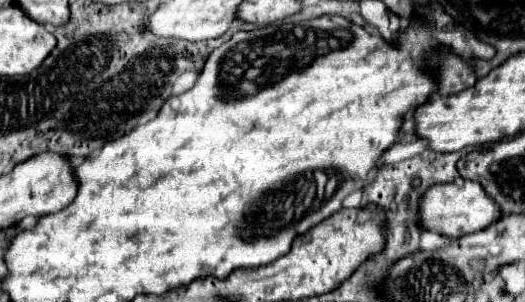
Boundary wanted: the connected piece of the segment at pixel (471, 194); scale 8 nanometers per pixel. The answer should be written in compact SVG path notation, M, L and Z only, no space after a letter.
M462 181L460 185L458 183L432 185L418 201L418 223L420 223L418 227L424 227L426 231L434 231L440 235L448 235L452 239L484 229L494 219L500 219L500 215L502 213L500 209L496 209L494 201L474 181Z

